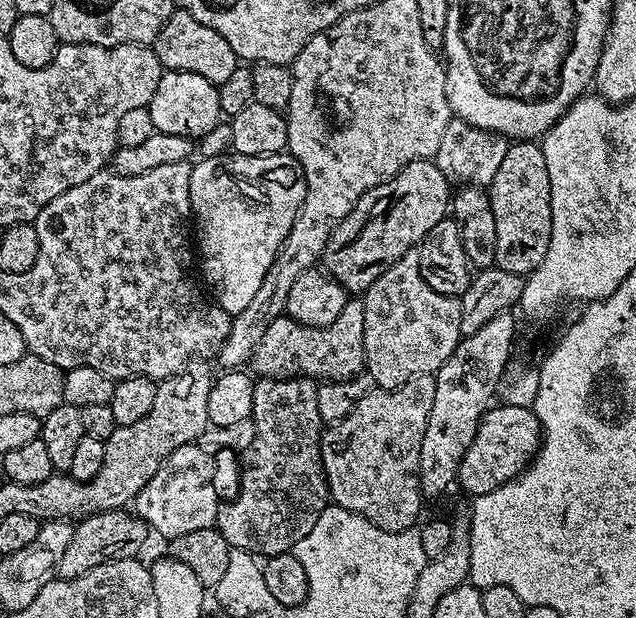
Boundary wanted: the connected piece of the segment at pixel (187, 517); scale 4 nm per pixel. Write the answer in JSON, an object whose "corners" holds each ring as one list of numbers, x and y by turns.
{"corners":[[198,442,186,443,181,445,181,449,169,453,161,469,157,469,153,477,149,477,149,485,145,485,145,489,141,489,141,493,136,497,133,511,154,534,156,531,157,534,164,535,164,540,170,541,173,537,181,537,181,533,193,533,193,529,215,526,221,496,215,488,215,459,211,455,214,454,204,449]]}

